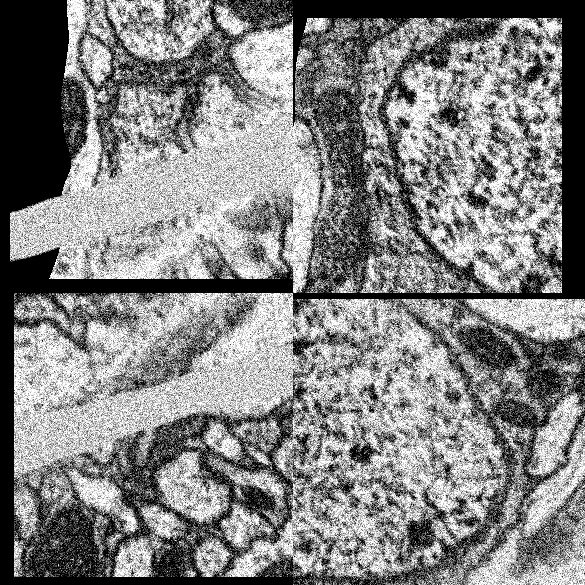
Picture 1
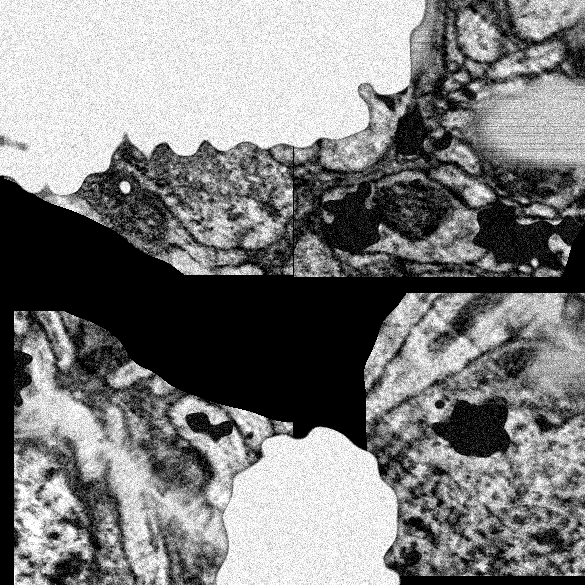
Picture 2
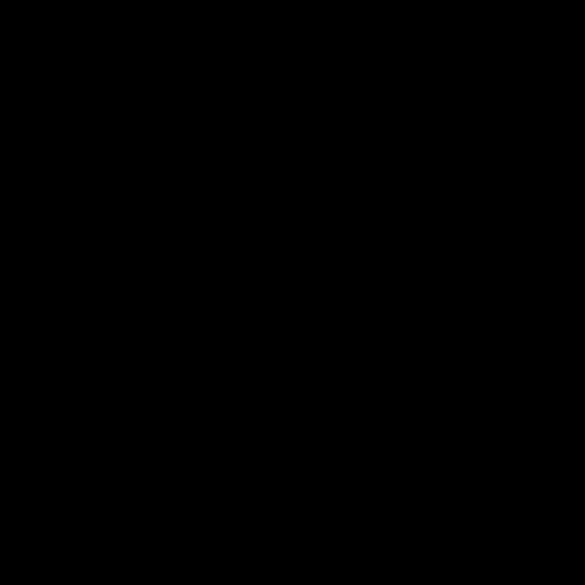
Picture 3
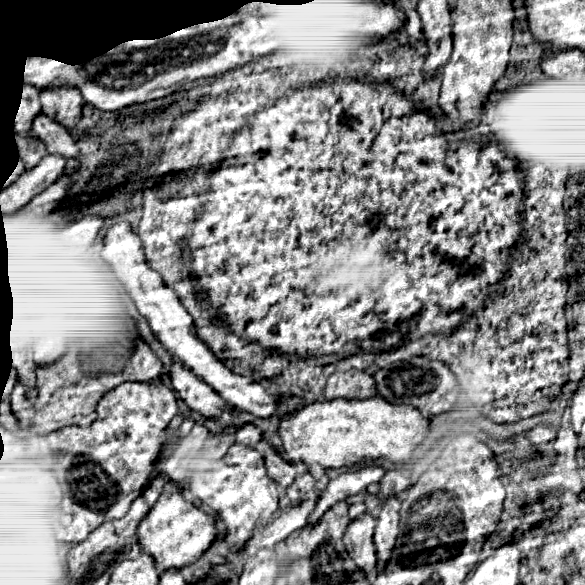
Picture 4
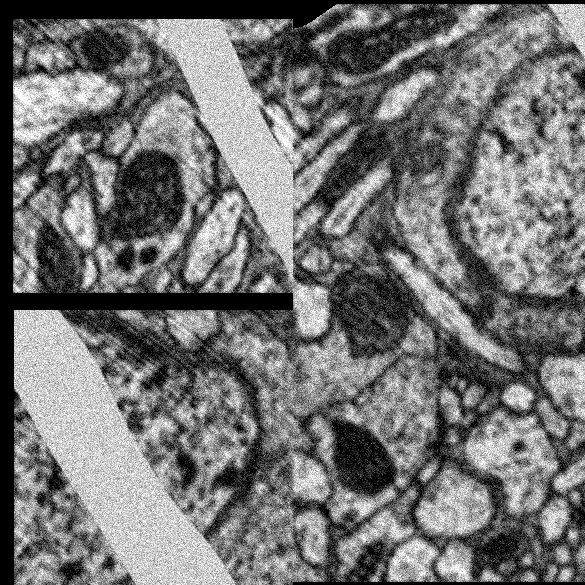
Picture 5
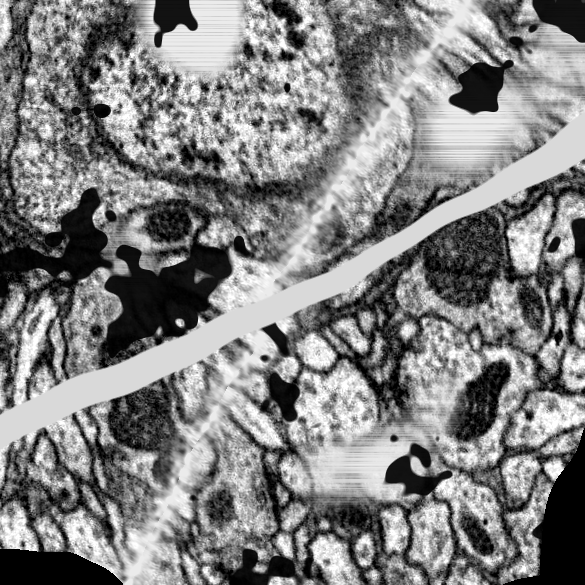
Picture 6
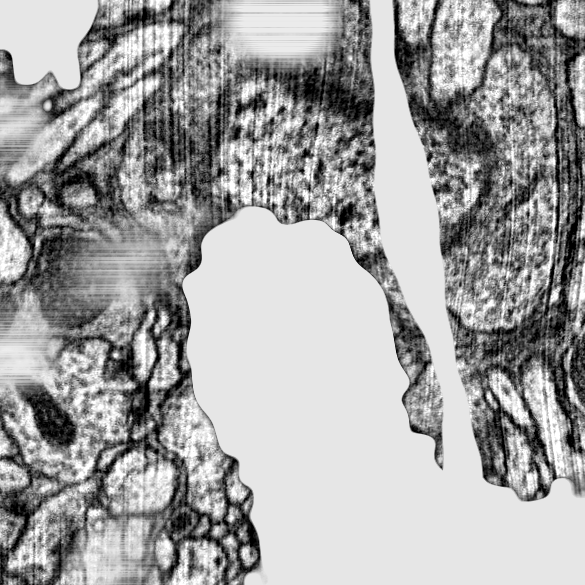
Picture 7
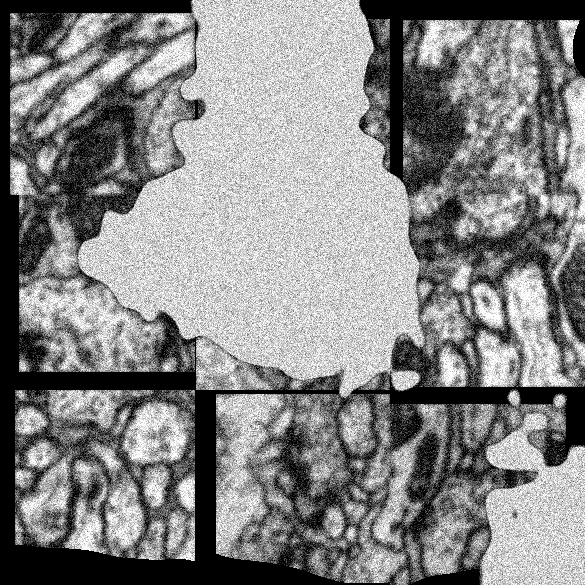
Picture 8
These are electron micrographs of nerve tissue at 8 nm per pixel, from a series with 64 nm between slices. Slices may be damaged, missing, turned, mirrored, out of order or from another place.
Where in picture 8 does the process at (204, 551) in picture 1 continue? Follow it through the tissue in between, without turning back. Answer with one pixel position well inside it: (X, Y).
(157, 479)

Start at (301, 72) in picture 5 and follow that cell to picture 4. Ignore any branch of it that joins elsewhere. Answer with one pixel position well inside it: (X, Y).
(66, 107)

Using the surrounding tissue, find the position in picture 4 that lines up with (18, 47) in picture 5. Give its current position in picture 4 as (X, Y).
(318, 369)

